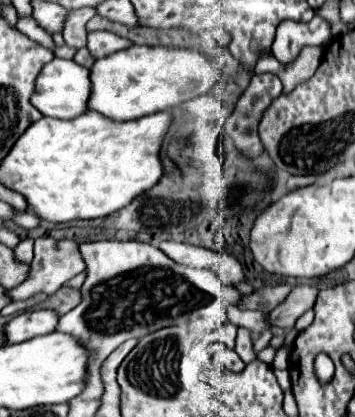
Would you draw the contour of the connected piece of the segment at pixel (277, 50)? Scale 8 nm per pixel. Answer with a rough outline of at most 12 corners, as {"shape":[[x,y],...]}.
{"shape":[[322,17],[308,23],[284,21],[272,43],[272,55],[292,63],[306,45],[330,39]]}

